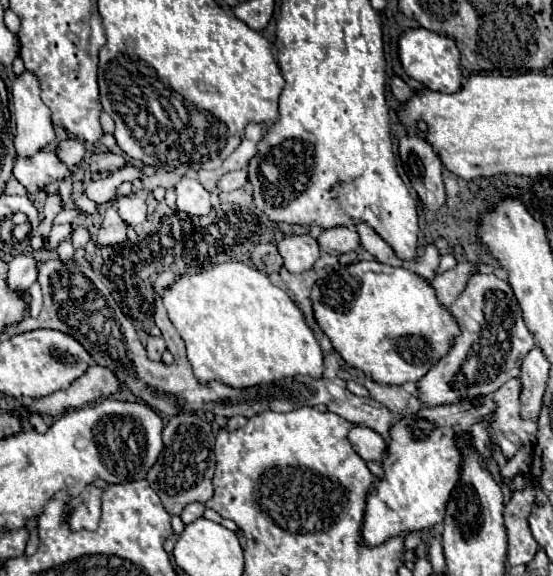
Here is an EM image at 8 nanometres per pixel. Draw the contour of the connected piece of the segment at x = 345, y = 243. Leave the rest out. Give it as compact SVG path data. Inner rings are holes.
M333 227L333 229L325 229L319 235L319 247L321 251L329 253L329 255L341 255L341 253L351 253L355 249L359 249L361 241L359 241L359 233L355 229L349 227Z

